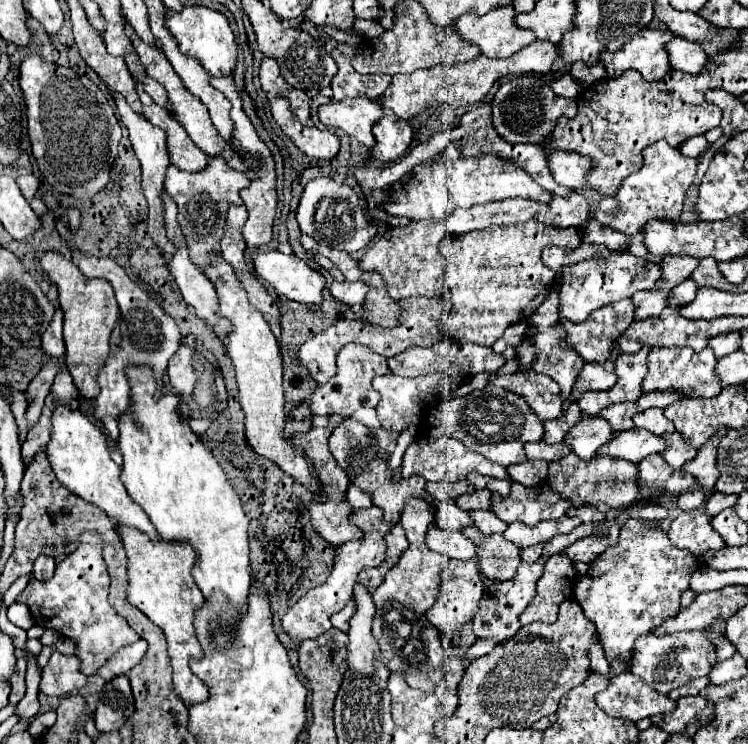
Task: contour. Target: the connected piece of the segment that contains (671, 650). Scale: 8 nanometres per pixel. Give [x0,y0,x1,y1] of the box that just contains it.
[630,632,714,694]

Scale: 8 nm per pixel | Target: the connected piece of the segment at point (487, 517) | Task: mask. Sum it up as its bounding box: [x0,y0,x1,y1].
[468,510,508,534]

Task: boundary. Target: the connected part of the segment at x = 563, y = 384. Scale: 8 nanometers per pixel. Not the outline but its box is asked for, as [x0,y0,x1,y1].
[530,292,584,398]

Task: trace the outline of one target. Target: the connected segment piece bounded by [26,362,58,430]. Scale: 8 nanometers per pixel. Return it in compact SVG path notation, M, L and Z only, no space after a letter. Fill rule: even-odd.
M48 362L40 372L38 376L28 384L26 388L26 394L30 398L28 402L28 410L26 410L26 420L28 420L28 430L38 422L40 418L40 412L42 412L42 406L44 406L44 398L52 386L52 380L54 376L58 374L58 366L54 362Z

